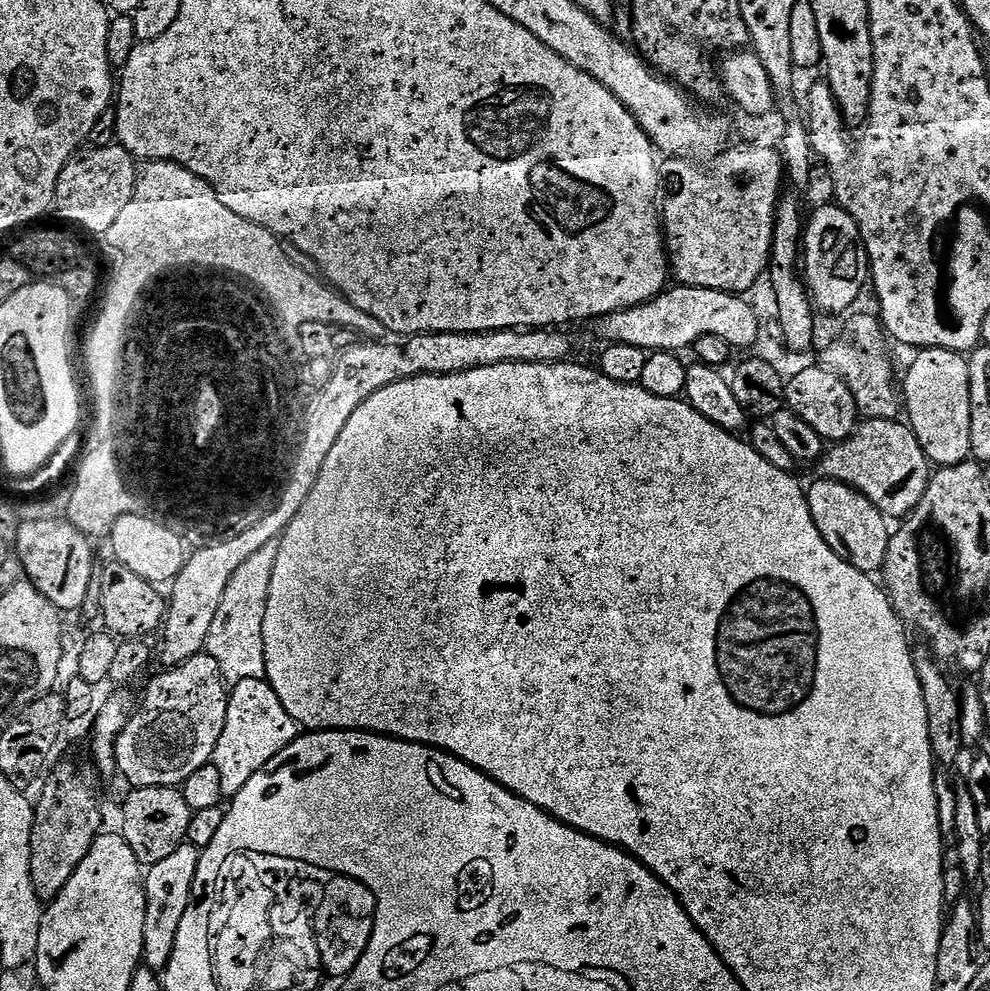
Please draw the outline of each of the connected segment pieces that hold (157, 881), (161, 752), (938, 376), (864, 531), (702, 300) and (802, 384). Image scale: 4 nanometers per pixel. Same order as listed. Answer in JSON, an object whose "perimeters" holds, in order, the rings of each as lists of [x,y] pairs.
{"perimeters":[[[[223,807],[193,812],[187,842],[178,846],[174,854],[168,855],[162,862],[151,865],[147,869],[144,877],[146,930],[143,963],[153,970],[167,968],[170,954],[174,954],[174,941],[178,938],[178,926],[182,922],[182,914],[186,914],[186,910],[192,904],[192,887],[194,878],[198,874],[201,850],[210,846],[210,842],[214,842],[214,837],[224,821],[224,813]]],[[[201,654],[169,669],[157,680],[149,682],[148,689],[144,692],[144,701],[141,704],[139,701],[131,720],[116,739],[116,766],[119,775],[124,775],[133,789],[183,786],[186,778],[194,774],[194,770],[202,770],[202,766],[212,762],[218,738],[222,738],[222,726],[226,726],[230,685],[224,679],[222,666],[218,666],[212,656]]],[[[925,348],[913,356],[902,384],[907,423],[933,465],[963,464],[972,456],[969,357],[945,348]]],[[[816,480],[806,490],[813,527],[819,530],[835,553],[856,569],[869,574],[879,573],[886,562],[886,550],[890,539],[889,517],[882,515],[878,506],[874,506],[868,498],[852,487],[836,480]]],[[[683,286],[669,287],[644,304],[620,308],[617,312],[601,316],[595,321],[594,327],[597,338],[605,340],[605,345],[625,344],[642,348],[648,354],[683,353],[683,348],[691,349],[698,338],[706,338],[706,334],[718,334],[718,338],[730,342],[732,349],[740,350],[750,347],[756,335],[760,336],[762,332],[751,303],[743,295]]],[[[823,366],[804,368],[793,376],[789,375],[784,385],[783,399],[787,407],[798,414],[802,422],[810,422],[810,426],[814,426],[826,442],[849,440],[862,420],[849,386],[838,374]]]]}

